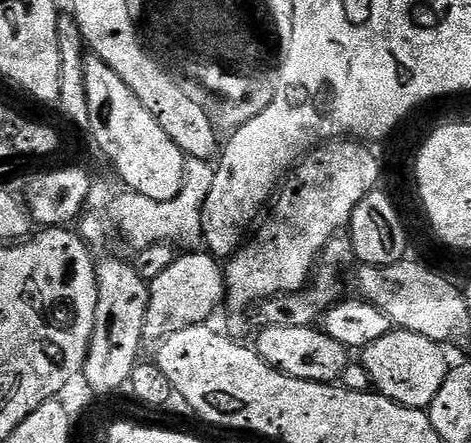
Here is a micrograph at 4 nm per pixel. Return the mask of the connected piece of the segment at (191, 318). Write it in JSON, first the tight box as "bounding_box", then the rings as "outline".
{"bounding_box":[144,250,227,342],"outline":[[[191,250],[188,256],[176,255],[175,261],[165,270],[155,272],[149,280],[149,306],[145,310],[144,337],[158,342],[177,330],[206,324],[211,315],[224,303],[227,292],[225,268],[206,250]]]}

